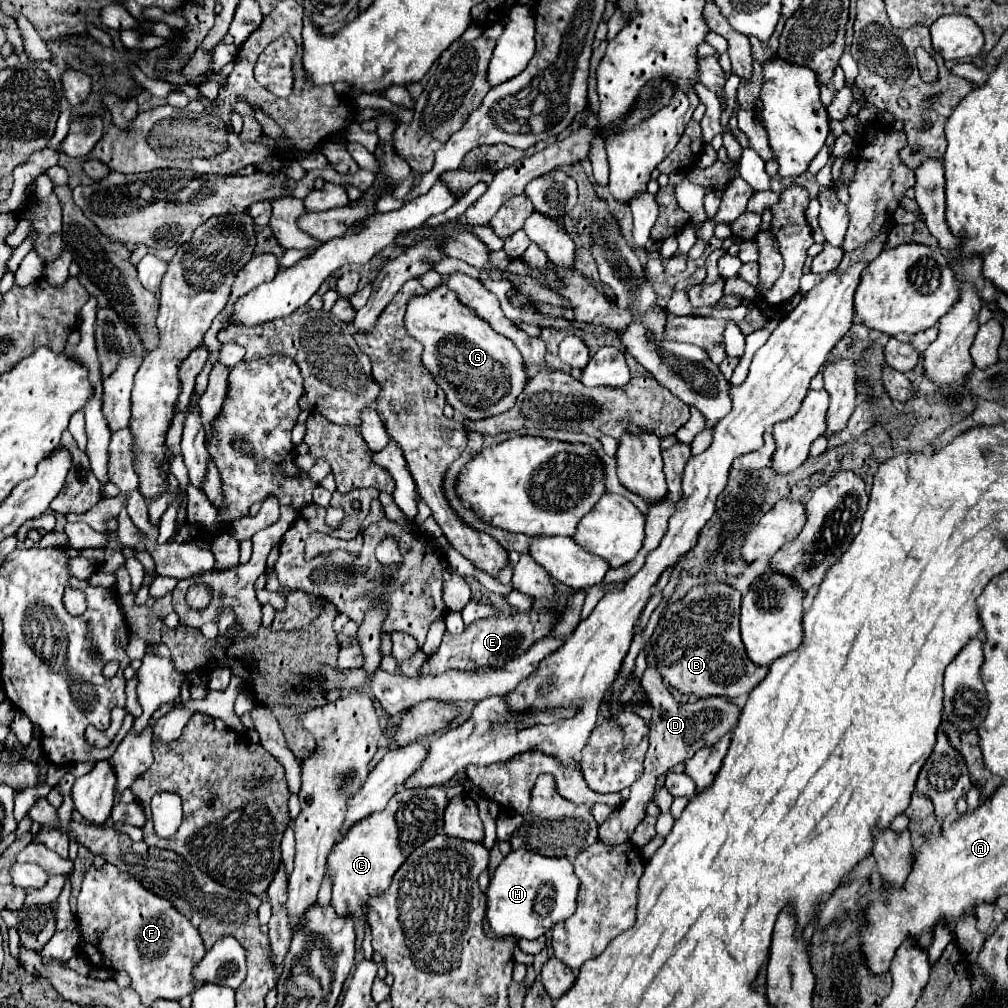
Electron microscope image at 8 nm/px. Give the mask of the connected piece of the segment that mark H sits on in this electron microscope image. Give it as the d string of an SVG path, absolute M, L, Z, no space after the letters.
M526 848L510 852L488 886L488 920L498 936L534 940L576 912L580 880L568 858L548 858Z

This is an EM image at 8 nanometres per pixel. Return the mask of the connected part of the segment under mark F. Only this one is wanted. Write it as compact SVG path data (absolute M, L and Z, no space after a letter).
M104 864L100 870L94 866L88 870L82 890L78 896L76 920L80 924L80 942L78 952L90 960L96 968L110 968L110 970L124 970L130 976L130 988L142 998L144 1006L150 1006L154 1000L180 1000L182 996L192 994L192 970L196 962L206 954L204 944L200 942L198 930L192 922L180 914L172 902L160 898L140 886L138 880L128 878L124 872L116 870L112 864Z

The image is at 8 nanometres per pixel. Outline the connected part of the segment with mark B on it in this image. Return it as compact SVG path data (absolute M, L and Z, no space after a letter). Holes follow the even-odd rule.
M714 582L706 586L694 586L682 600L668 606L660 618L650 642L646 646L648 664L656 666L670 688L686 696L724 696L738 698L750 694L758 682L764 680L768 668L756 666L744 650L738 612L742 594L728 584ZM712 622L718 622L718 648L710 648L706 640L712 632Z

